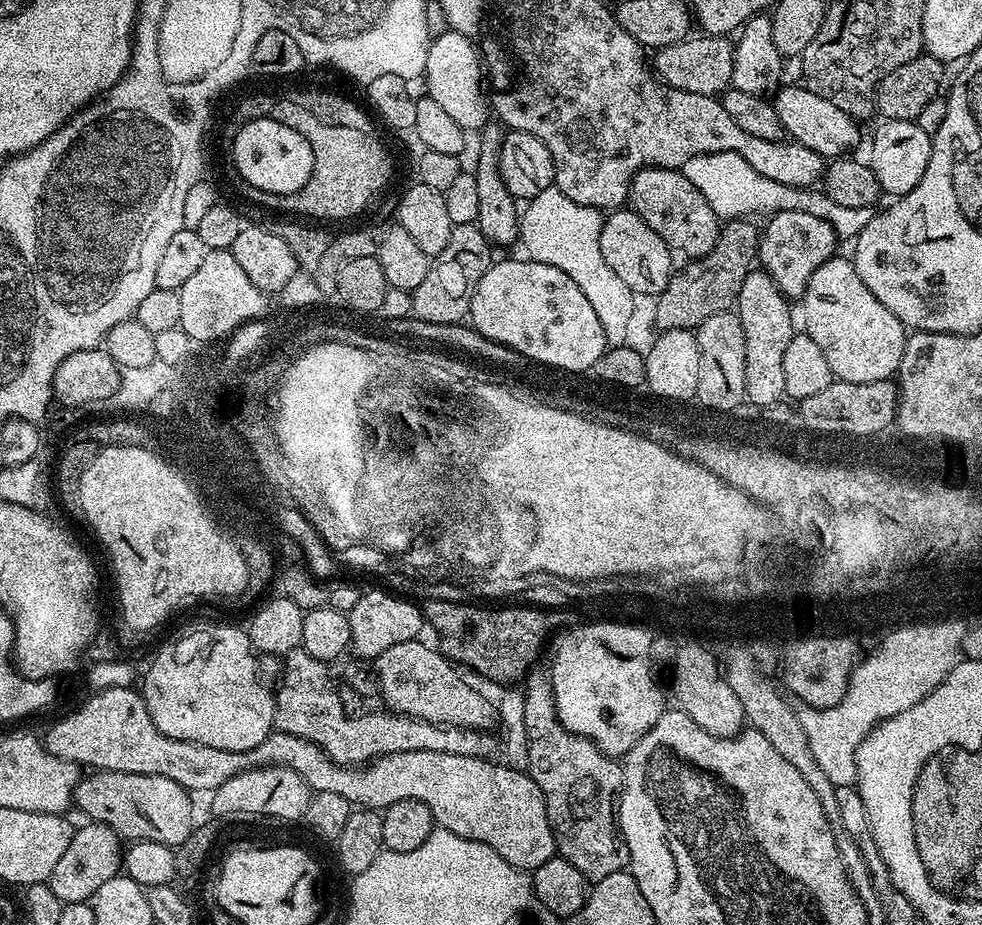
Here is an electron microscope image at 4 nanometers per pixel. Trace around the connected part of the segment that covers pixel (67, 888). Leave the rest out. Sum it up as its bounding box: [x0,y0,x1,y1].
[46,822,122,904]

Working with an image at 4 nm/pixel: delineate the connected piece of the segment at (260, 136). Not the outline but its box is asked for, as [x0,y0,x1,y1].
[231,119,314,195]

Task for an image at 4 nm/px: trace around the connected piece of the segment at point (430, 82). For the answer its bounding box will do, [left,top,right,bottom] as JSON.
[422,30,490,134]

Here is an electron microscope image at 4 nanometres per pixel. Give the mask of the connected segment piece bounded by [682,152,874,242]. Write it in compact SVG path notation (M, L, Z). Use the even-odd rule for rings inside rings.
M733 152L702 154L687 160L682 171L702 194L702 198L710 202L710 210L714 210L714 214L724 222L798 210L830 222L830 226L836 229L837 237L841 241L852 242L874 215L872 208L838 206L838 202L831 200L826 192L815 187L790 188L782 186L782 182L773 182L771 178L762 178L762 174L758 174L758 170L754 170L754 166L750 166L750 162L742 158L742 154Z

